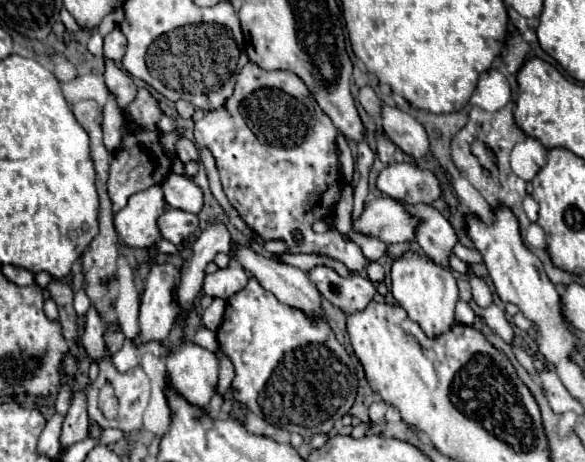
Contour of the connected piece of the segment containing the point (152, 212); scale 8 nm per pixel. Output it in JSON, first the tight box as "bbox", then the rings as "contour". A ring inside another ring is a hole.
{"bbox":[114,183,164,249],"contour":[[[158,183],[144,189],[144,191],[140,191],[140,193],[134,193],[128,199],[128,205],[114,215],[114,229],[116,229],[118,237],[120,237],[120,241],[126,247],[132,247],[132,249],[148,249],[148,247],[152,247],[160,239],[156,219],[158,219],[158,215],[162,211],[164,211],[164,195],[162,195],[162,187]]]}

